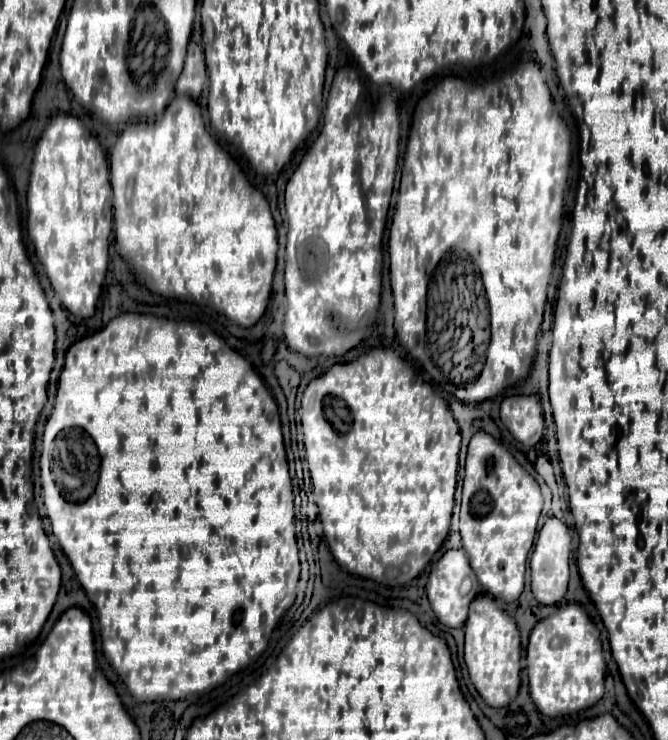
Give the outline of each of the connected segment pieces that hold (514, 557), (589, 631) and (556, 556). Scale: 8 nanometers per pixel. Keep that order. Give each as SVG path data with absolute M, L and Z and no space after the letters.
M477 432L469 442L469 454L465 464L465 480L463 480L463 500L461 500L461 542L463 550L467 552L469 564L483 586L483 590L499 598L503 602L515 602L525 584L525 570L527 570L527 556L535 540L537 520L543 508L543 496L539 484L517 464L517 460L487 432Z
M571 602L559 606L553 616L541 620L533 628L527 646L527 674L531 698L535 706L549 718L581 712L601 700L605 660L599 630L579 604Z
M547 518L529 560L531 590L539 604L555 606L563 600L567 592L567 582L569 582L569 554L571 554L571 536L567 532L567 526L557 518Z

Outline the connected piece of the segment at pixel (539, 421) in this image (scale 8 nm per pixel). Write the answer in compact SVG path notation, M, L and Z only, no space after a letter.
M515 396L501 402L501 422L511 436L531 448L543 438L543 408L535 396Z

